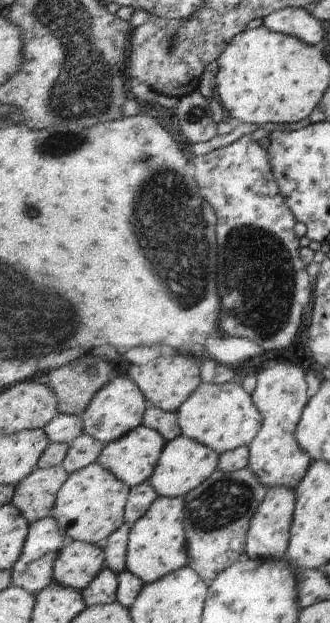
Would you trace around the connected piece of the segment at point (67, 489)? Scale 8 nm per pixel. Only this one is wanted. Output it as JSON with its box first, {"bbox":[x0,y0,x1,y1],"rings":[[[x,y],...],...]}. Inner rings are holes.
{"bbox":[52,462,131,545],"rings":[[[96,462],[70,474],[57,497],[52,516],[58,521],[68,540],[102,545],[125,524],[125,507],[131,488],[110,470]]]}

